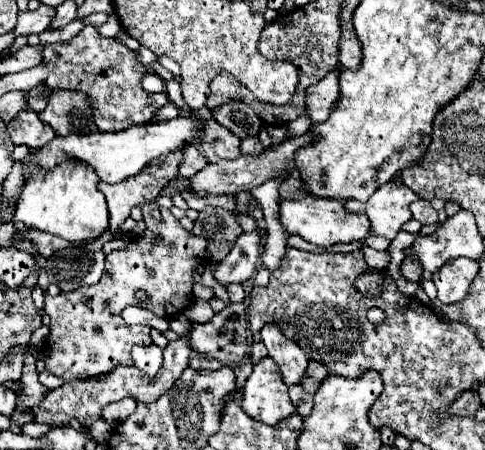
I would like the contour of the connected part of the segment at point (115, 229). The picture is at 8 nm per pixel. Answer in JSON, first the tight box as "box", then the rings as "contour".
{"box":[99,151,183,235],"contour":[[[177,151],[173,159],[165,159],[165,163],[153,163],[141,171],[141,175],[133,179],[125,179],[121,183],[109,185],[99,183],[99,191],[105,195],[109,205],[109,229],[107,233],[117,235],[121,231],[121,223],[129,217],[129,211],[135,205],[143,205],[153,201],[159,191],[177,177],[177,167],[183,159],[183,151]]]}

